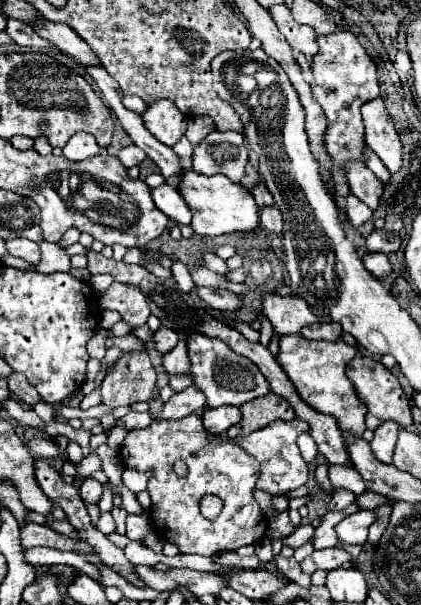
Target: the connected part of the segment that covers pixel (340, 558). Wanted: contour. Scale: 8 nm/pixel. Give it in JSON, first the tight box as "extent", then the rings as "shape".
{"extent":[301,546,351,574],"shape":[[[335,546],[335,548],[325,548],[325,550],[315,550],[311,556],[307,556],[303,562],[301,562],[301,570],[305,574],[313,574],[315,570],[335,570],[335,568],[341,568],[343,564],[349,564],[351,562],[351,556],[341,548],[341,546]]]}

